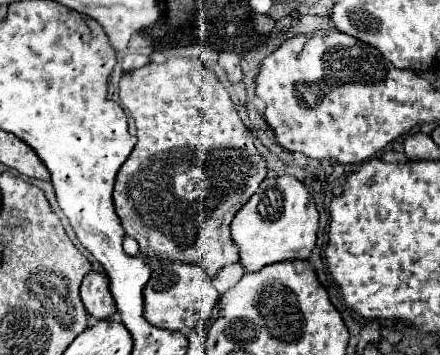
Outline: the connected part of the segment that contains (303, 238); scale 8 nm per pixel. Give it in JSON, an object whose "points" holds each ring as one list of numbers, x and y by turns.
{"points":[[293,176,265,178,259,190,237,212,231,222,231,236,241,252,241,264,247,272,283,260,307,260,317,242,319,212,309,190]]}

